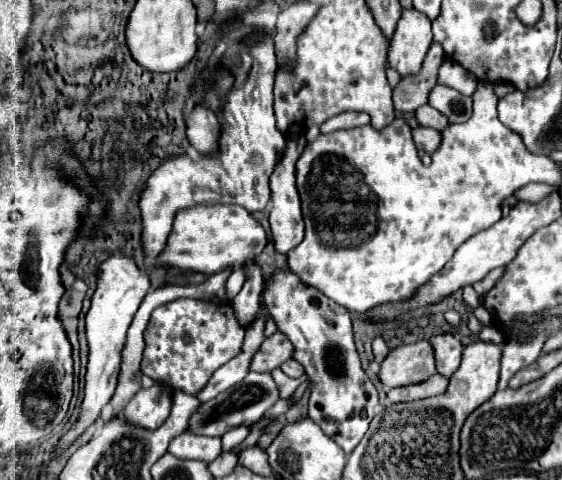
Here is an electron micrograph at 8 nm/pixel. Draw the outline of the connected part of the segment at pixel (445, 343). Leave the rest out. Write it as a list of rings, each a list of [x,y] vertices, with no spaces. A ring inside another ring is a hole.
[[[437,334],[431,338],[433,350],[435,350],[435,360],[437,360],[437,372],[441,376],[451,376],[459,364],[461,364],[461,352],[463,346],[457,336],[453,334]]]

